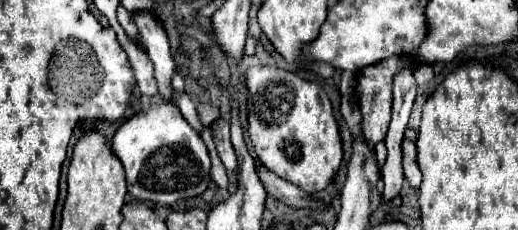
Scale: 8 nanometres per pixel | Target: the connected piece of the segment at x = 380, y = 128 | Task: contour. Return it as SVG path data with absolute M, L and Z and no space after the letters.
M392 55L376 65L364 67L356 75L356 101L362 107L362 139L374 151L374 145L384 141L386 127L390 123L390 109L392 109L392 77L406 65L408 55Z

